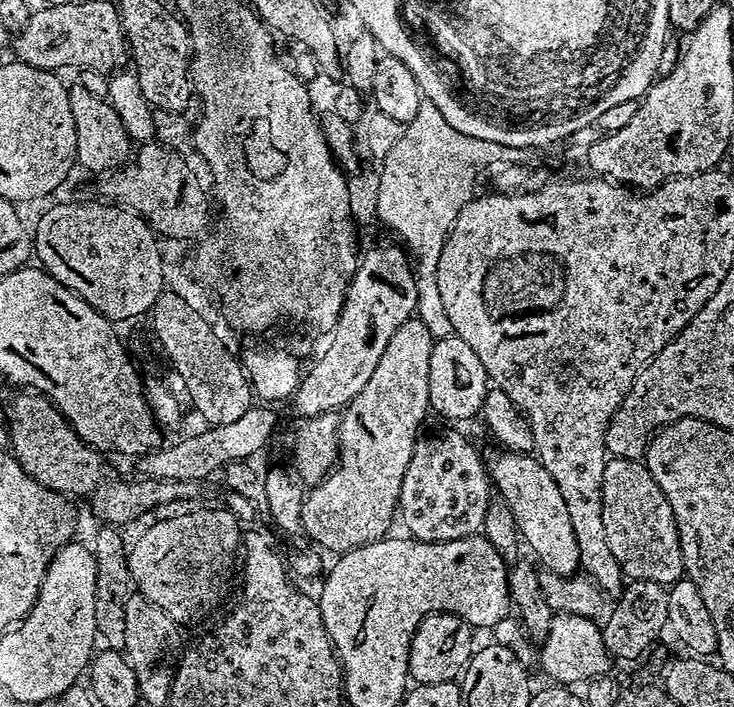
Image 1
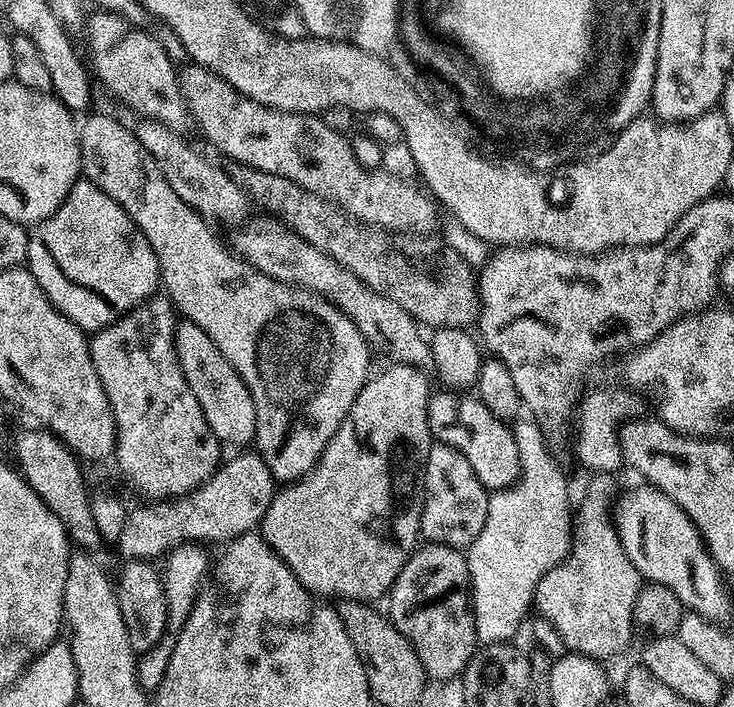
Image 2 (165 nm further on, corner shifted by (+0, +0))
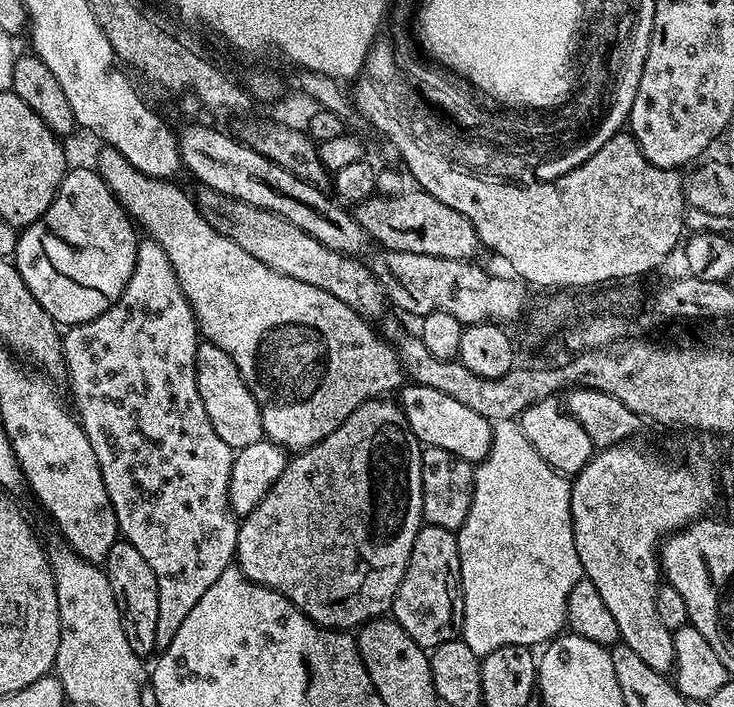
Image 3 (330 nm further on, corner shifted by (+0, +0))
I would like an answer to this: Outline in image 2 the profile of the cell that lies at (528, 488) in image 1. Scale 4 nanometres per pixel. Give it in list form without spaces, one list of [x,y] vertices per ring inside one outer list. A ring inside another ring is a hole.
[[[456,390],[433,391],[428,398],[428,425],[433,441],[458,450],[474,466],[474,474],[492,492],[509,488],[520,478],[518,442],[512,428],[499,420],[484,403],[472,394],[461,394]]]

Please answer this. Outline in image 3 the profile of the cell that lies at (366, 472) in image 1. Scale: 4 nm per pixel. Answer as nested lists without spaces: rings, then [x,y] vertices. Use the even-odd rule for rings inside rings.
[[[373,398],[368,400],[338,430],[334,430],[324,440],[319,440],[312,448],[305,448],[299,454],[293,455],[284,467],[284,473],[272,483],[272,489],[250,509],[247,516],[239,521],[236,529],[235,563],[248,579],[256,584],[264,584],[275,592],[280,592],[287,600],[291,600],[300,612],[319,624],[321,628],[333,630],[356,630],[369,620],[383,617],[392,607],[392,600],[399,590],[399,584],[406,574],[407,564],[411,558],[411,547],[414,546],[415,536],[422,527],[424,503],[422,502],[422,466],[420,454],[422,445],[416,435],[410,430],[403,410],[399,403],[392,404],[388,398]]]

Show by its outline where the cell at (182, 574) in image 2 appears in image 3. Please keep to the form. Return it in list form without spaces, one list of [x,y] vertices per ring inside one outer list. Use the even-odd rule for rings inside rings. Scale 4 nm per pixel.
[[[144,238],[136,246],[136,265],[130,278],[126,282],[120,295],[113,300],[105,312],[100,312],[92,320],[81,324],[73,324],[63,333],[62,348],[64,344],[64,364],[68,367],[68,380],[72,383],[72,400],[76,403],[75,415],[84,428],[86,438],[90,438],[90,446],[94,446],[94,454],[98,458],[98,466],[102,470],[102,482],[106,486],[106,494],[110,494],[110,502],[114,506],[116,527],[119,535],[150,562],[150,570],[154,570],[154,578],[158,582],[158,619],[157,633],[155,634],[156,647],[163,651],[173,641],[178,627],[186,622],[186,614],[198,606],[198,598],[222,578],[222,574],[233,563],[236,555],[236,529],[237,517],[234,515],[228,502],[228,483],[232,473],[232,458],[234,449],[226,446],[222,438],[214,430],[210,418],[206,414],[206,406],[202,406],[202,398],[198,394],[196,385],[196,349],[198,347],[198,325],[196,315],[188,300],[184,297],[182,286],[170,266],[170,258],[162,250],[162,246],[151,238]]]

